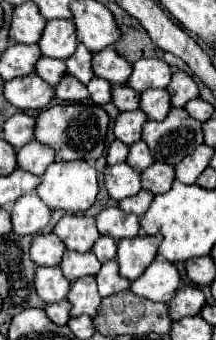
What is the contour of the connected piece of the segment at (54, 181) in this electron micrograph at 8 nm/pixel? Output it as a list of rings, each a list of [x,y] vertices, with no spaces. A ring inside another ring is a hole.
[[[56,160],[44,172],[42,184],[40,184],[40,188],[36,192],[46,202],[46,206],[52,208],[52,210],[60,208],[64,212],[84,212],[84,210],[88,210],[96,202],[96,194],[98,194],[96,168],[90,166],[84,160],[72,160],[72,162]]]

